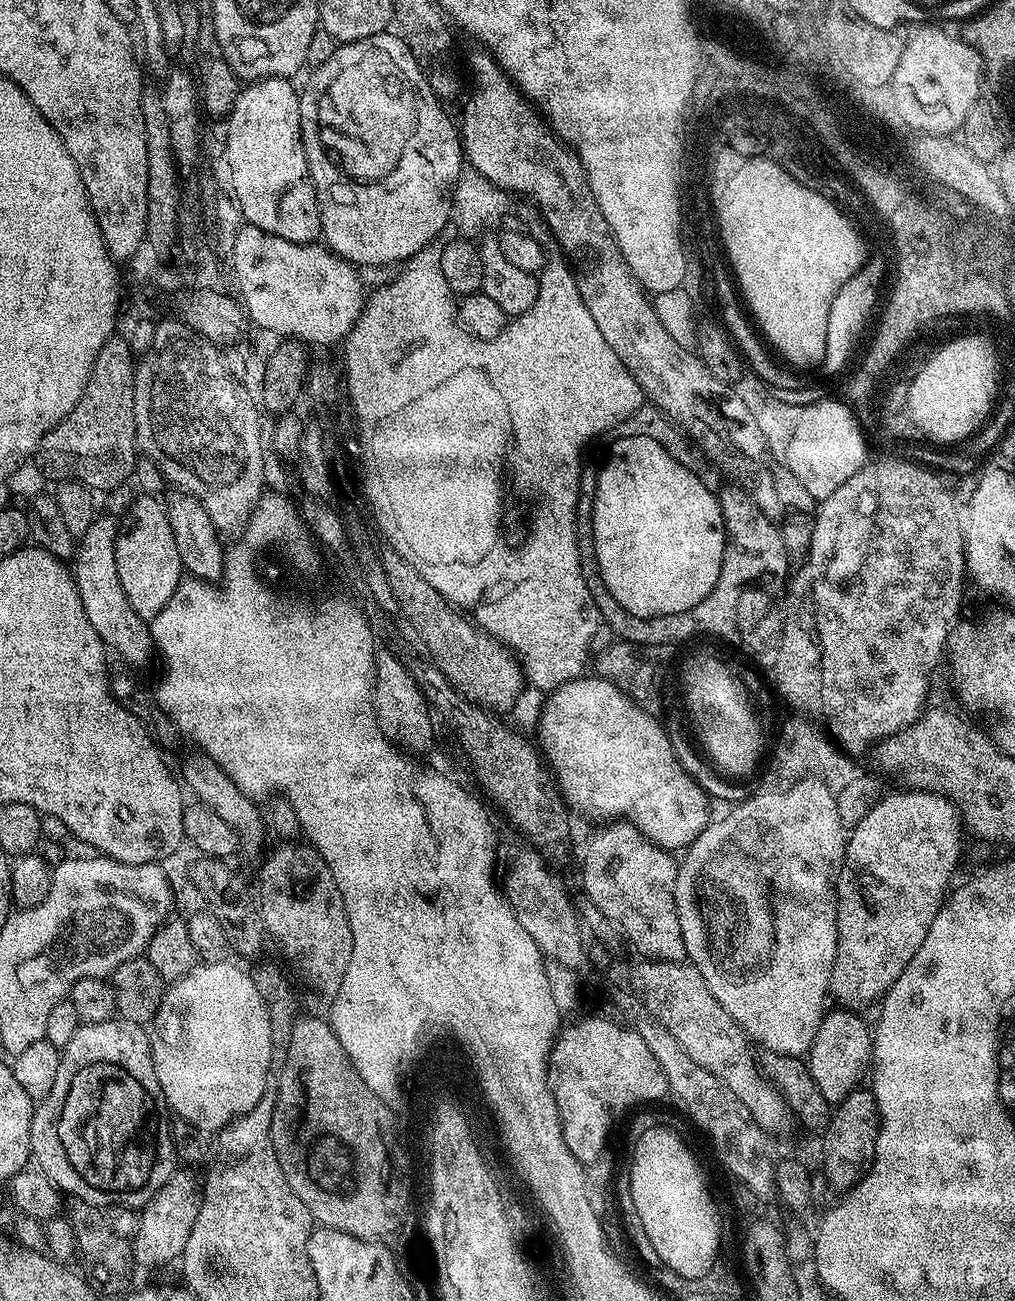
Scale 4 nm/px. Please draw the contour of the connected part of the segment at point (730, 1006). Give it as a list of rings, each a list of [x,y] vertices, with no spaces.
[[[804,784],[804,788],[796,788],[796,792],[792,792],[792,796],[760,796],[760,800],[754,800],[751,796],[747,800],[743,800],[741,804],[729,807],[728,813],[721,820],[713,819],[702,830],[702,834],[698,834],[698,838],[693,844],[689,844],[683,853],[682,859],[679,861],[676,869],[676,885],[674,886],[674,902],[676,903],[676,913],[678,914],[678,926],[682,926],[682,942],[686,946],[686,957],[688,960],[695,958],[696,963],[704,971],[704,976],[708,977],[708,983],[713,984],[715,989],[714,998],[718,998],[718,1002],[722,1002],[722,1006],[726,1010],[726,1014],[730,1014],[730,1018],[734,1018],[737,1024],[744,1029],[745,1033],[757,1045],[761,1044],[761,1049],[769,1052],[777,1052],[783,1056],[795,1056],[797,1058],[807,1057],[809,1050],[812,1049],[812,1043],[816,1037],[818,1026],[823,1022],[826,1015],[826,1007],[824,1008],[824,999],[829,999],[830,985],[832,982],[832,967],[834,966],[834,958],[838,950],[838,930],[836,929],[836,880],[840,876],[840,871],[844,865],[840,860],[841,852],[841,834],[840,826],[837,824],[836,811],[833,808],[832,800],[828,800],[828,792],[824,792],[824,788],[820,788],[820,784]]]

